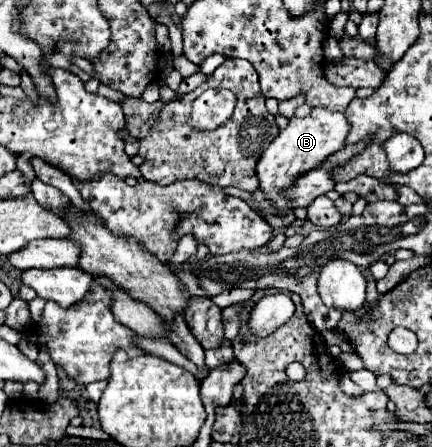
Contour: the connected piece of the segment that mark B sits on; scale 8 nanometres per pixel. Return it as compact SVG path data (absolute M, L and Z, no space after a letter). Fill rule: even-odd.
M316 106L312 108L308 118L290 118L288 126L274 138L268 150L264 150L256 166L256 174L260 178L260 190L264 190L268 200L272 200L272 204L280 210L280 216L290 212L286 208L286 198L280 196L280 190L288 188L306 170L320 166L320 162L324 162L324 158L328 158L336 150L342 150L348 132L350 132L350 122L346 118L346 112L334 112L324 106Z

